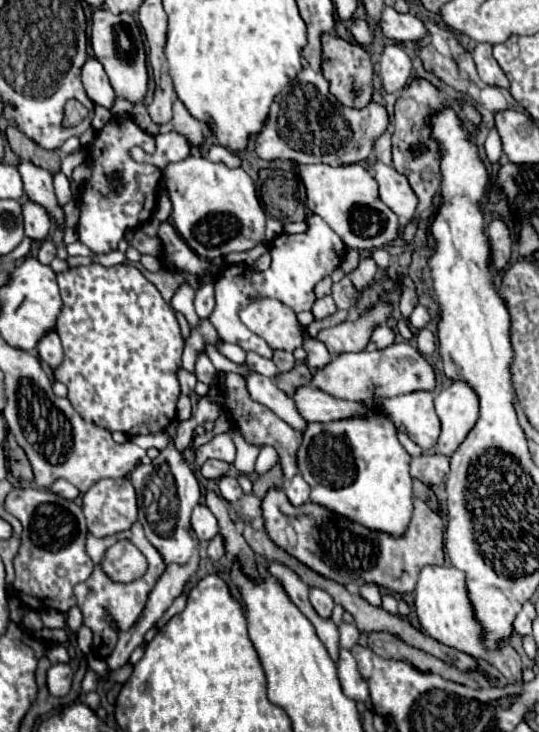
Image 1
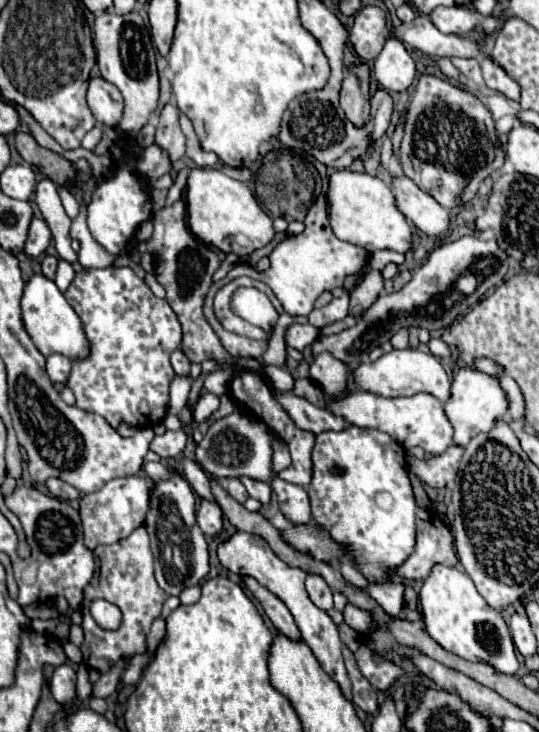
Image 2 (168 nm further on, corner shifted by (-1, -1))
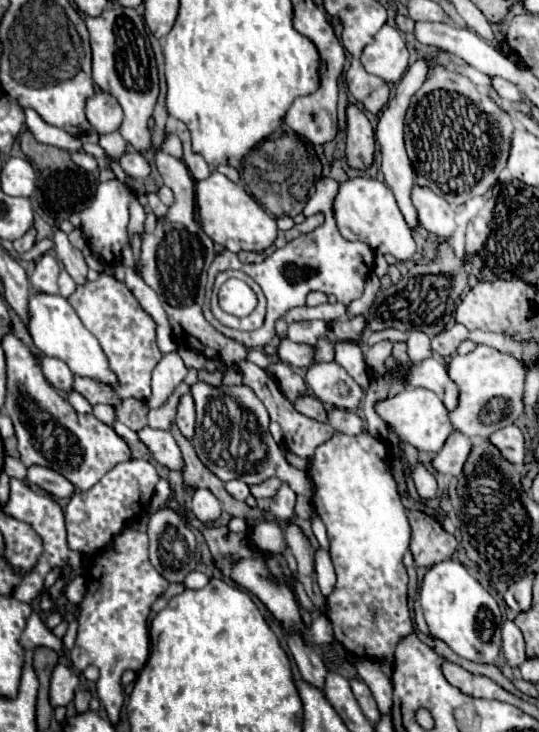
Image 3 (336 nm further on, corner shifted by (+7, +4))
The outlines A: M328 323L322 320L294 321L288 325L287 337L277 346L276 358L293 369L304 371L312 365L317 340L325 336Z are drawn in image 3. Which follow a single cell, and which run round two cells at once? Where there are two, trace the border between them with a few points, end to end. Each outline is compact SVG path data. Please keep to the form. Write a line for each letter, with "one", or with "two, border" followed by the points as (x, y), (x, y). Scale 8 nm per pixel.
A: two, border (286, 337), (292, 341), (314, 345)

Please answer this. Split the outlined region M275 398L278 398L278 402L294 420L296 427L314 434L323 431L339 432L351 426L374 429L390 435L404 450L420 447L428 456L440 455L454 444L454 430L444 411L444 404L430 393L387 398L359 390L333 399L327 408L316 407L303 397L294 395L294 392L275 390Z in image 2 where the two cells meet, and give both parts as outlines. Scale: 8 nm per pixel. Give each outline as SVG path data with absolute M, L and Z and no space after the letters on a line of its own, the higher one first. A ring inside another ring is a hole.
M275 390L275 398L294 420L296 427L302 430L319 434L323 431L339 432L351 427L351 423L340 415L335 415L330 409L316 407L303 397L294 395L294 392Z
M359 390L357 393L347 392L343 397L333 399L327 404L327 409L346 419L351 426L374 429L390 435L407 451L420 447L428 456L436 456L454 444L454 430L444 411L444 404L430 393L387 398Z

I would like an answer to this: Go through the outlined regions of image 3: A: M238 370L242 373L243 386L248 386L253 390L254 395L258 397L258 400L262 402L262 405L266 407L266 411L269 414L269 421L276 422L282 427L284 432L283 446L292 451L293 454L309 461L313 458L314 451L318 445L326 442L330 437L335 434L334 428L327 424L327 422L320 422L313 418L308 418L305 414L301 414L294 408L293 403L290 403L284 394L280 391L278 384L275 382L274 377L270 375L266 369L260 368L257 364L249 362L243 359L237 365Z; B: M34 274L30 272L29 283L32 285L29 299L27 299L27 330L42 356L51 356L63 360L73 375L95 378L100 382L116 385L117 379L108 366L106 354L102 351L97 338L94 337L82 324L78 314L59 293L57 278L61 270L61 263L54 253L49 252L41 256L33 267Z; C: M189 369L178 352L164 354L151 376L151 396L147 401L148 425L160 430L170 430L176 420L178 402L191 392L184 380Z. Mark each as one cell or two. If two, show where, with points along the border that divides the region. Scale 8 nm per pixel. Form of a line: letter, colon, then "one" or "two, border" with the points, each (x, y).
A: one
B: two, border (32, 292), (41, 290), (46, 293), (59, 293)
C: two, border (183, 380), (161, 406), (149, 409)

